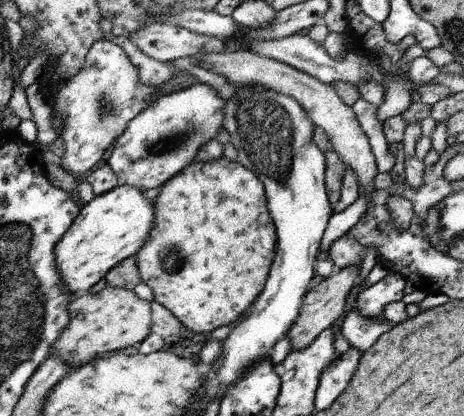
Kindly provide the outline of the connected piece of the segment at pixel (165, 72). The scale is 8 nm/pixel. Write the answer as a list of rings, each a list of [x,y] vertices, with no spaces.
[[[103,17],[99,19],[99,26],[103,34],[102,38],[119,45],[121,50],[125,52],[125,56],[127,56],[130,62],[137,68],[138,78],[142,84],[152,86],[161,85],[161,83],[165,83],[167,79],[175,76],[179,71],[171,65],[171,62],[160,62],[141,53],[139,48],[136,48],[125,34],[113,36],[110,32],[113,25],[109,23],[107,19],[103,19]]]

